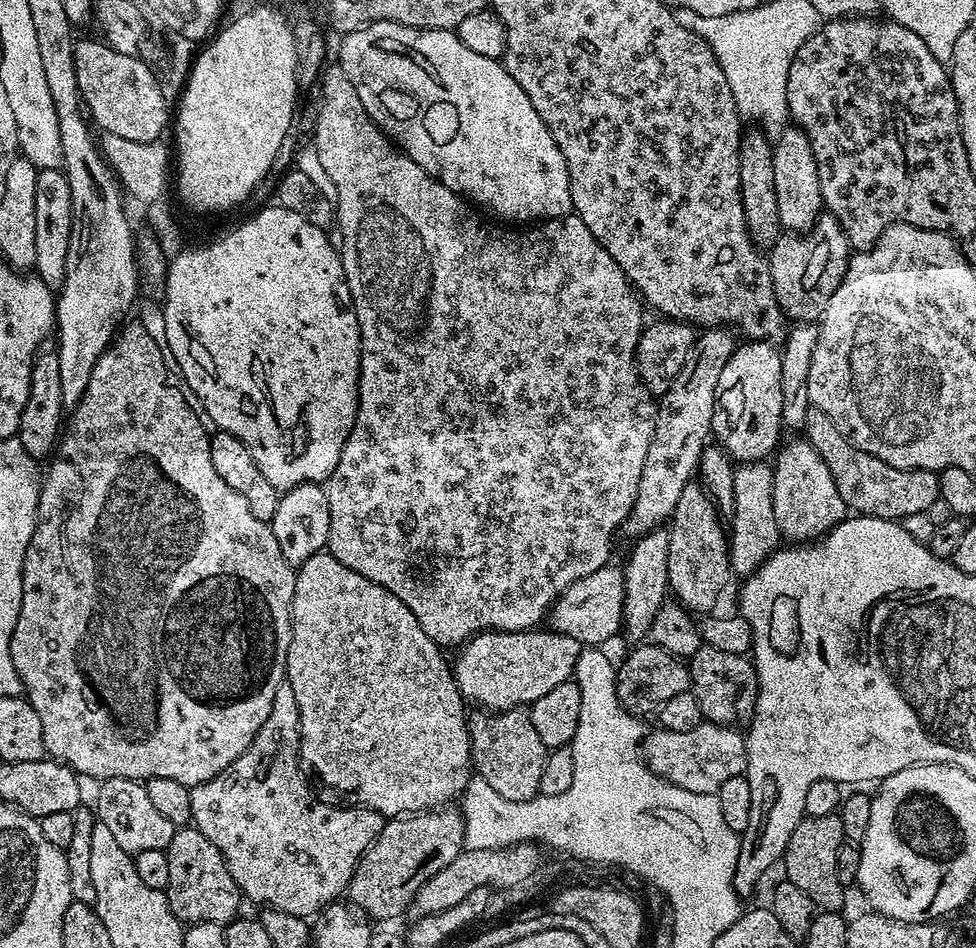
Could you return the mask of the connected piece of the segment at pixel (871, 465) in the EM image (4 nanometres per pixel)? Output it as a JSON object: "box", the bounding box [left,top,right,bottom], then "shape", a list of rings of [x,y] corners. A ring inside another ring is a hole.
{"box":[802,407,940,522],"shape":[[[809,407],[802,432],[810,442],[810,446],[814,446],[814,450],[818,450],[818,454],[822,454],[822,462],[826,462],[826,467],[834,477],[834,486],[838,486],[838,494],[842,494],[842,502],[846,502],[846,506],[853,513],[900,522],[908,515],[928,513],[932,503],[940,499],[940,478],[937,473],[927,472],[921,468],[890,466],[886,462],[882,462],[882,458],[878,458],[874,454],[866,454],[866,450],[851,444],[838,430],[838,426],[834,426],[834,422],[830,422],[830,417],[822,414],[822,410]]]}

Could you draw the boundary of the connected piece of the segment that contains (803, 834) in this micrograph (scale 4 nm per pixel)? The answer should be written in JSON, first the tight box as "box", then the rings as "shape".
{"box":[783,814,846,913],"shape":[[[836,814],[805,816],[798,822],[794,834],[790,834],[790,842],[784,848],[783,875],[794,882],[794,886],[798,886],[806,898],[814,901],[817,909],[835,913],[843,909],[846,888],[839,884],[835,866],[838,864],[839,848],[845,844],[842,822]]]}

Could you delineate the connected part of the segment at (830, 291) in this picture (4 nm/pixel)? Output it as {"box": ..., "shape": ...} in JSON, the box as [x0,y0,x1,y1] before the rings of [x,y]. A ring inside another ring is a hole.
{"box":[767,214,850,322],"shape":[[[821,214],[810,231],[784,234],[767,253],[776,301],[792,322],[816,322],[821,319],[848,269],[850,249],[842,226],[834,217]]]}

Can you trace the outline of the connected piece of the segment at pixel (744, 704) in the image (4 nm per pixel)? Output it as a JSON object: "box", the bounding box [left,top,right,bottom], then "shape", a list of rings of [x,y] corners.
{"box":[690,643,758,726],"shape":[[[701,643],[698,651],[690,658],[690,671],[690,691],[698,698],[698,706],[707,723],[725,726],[747,726],[752,723],[758,702],[758,674],[755,663],[747,655],[714,650],[714,646]]]}

